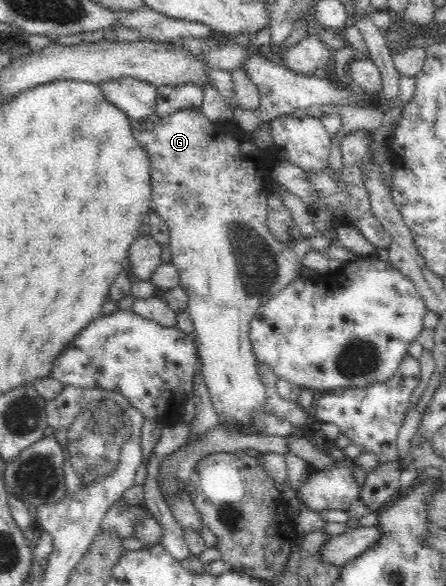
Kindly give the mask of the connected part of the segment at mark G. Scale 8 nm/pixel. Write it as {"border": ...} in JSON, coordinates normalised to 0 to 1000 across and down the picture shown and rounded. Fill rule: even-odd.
{"border":[[[451,181],[404,186],[392,193],[379,195],[370,205],[350,203],[350,196],[343,193],[343,200],[334,200],[321,206],[291,203],[291,212],[303,239],[330,256],[330,265],[336,271],[341,319],[336,357],[348,363],[354,363],[359,370],[365,370],[377,384],[379,418],[386,435],[383,449],[399,459],[401,471],[406,471],[404,488],[422,503],[419,532],[424,539],[428,539],[428,548],[433,549],[433,573],[442,580],[442,596],[453,616],[451,635],[457,642],[457,652],[464,655],[493,722],[507,722],[518,735],[531,737],[536,732],[527,732],[518,722],[527,722],[527,725],[531,725],[531,722],[558,722],[558,718],[563,718],[563,708],[592,691],[603,672],[599,659],[581,647],[581,638],[576,637],[576,611],[565,597],[565,582],[561,580],[563,546],[578,532],[581,522],[599,517],[612,503],[626,500],[626,497],[643,490],[652,480],[659,480],[670,473],[670,462],[675,462],[675,456],[666,454],[670,452],[670,445],[688,435],[688,430],[704,425],[693,406],[679,404],[664,411],[661,416],[643,420],[643,416],[635,416],[621,410],[621,406],[617,406],[617,403],[612,403],[599,391],[596,336],[605,331],[603,319],[614,314],[608,305],[610,282],[621,275],[621,268],[637,268],[639,273],[652,276],[652,280],[670,283],[670,287],[684,294],[688,302],[697,297],[717,297],[720,294],[726,294],[735,285],[733,271],[738,271],[738,263],[742,259],[747,224],[726,218],[711,198],[688,196],[679,201],[666,201],[657,195],[643,195],[617,201],[605,210],[599,208],[599,212],[605,212],[608,246],[603,249],[581,251],[572,246],[574,224],[554,227],[545,225],[534,215],[525,215],[516,208],[475,208],[466,200],[460,200]]]}

